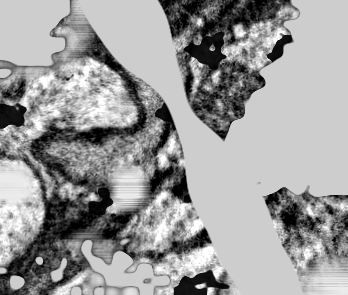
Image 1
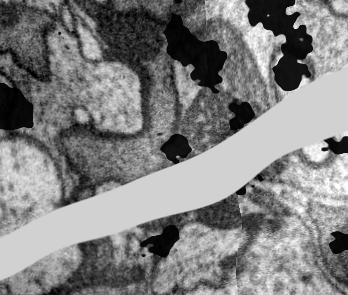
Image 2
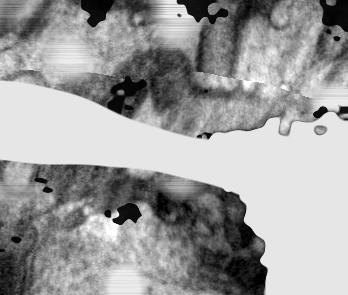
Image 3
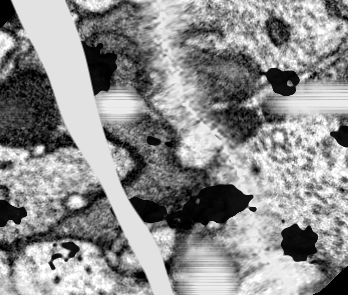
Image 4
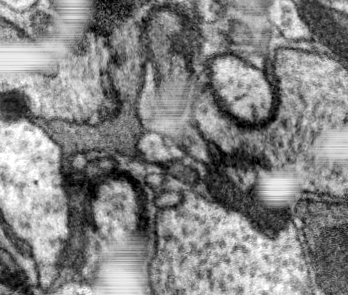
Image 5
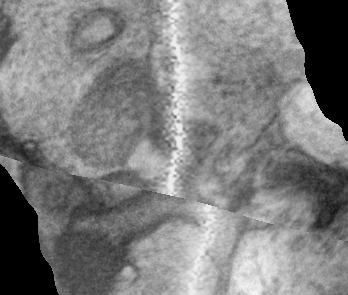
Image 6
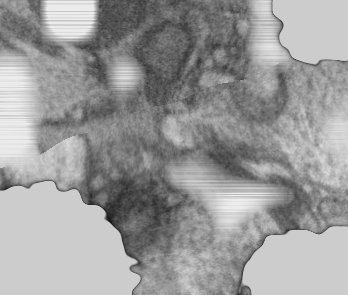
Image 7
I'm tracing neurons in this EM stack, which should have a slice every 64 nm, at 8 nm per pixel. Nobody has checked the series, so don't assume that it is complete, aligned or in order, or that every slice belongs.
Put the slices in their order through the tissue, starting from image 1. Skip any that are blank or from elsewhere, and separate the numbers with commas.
1, 2, 3, 6, 4, 7, 5

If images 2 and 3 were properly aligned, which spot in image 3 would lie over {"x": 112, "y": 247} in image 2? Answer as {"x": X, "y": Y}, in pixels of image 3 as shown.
{"x": 224, "y": 226}

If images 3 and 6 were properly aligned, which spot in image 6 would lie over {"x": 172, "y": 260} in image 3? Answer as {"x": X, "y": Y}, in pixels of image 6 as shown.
{"x": 250, "y": 114}

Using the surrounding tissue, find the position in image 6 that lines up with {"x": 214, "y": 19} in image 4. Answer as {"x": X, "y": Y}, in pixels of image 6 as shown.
{"x": 53, "y": 104}

